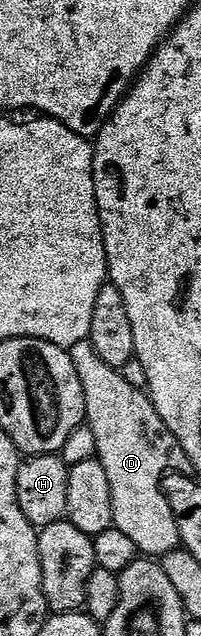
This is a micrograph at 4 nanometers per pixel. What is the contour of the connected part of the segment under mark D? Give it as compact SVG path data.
M89 340L76 343L68 352L76 367L76 375L80 375L80 387L84 387L85 424L89 425L92 435L96 435L96 460L104 467L108 483L112 487L113 528L124 531L124 535L128 535L128 539L136 543L139 554L150 559L161 559L180 545L176 519L162 492L162 480L171 468L170 452L175 452L176 449L174 437L168 431L164 419L160 419L149 396L143 390L132 387L132 383L128 383L128 379L124 379L119 370L108 367L108 363L104 363L104 359L96 355Z

